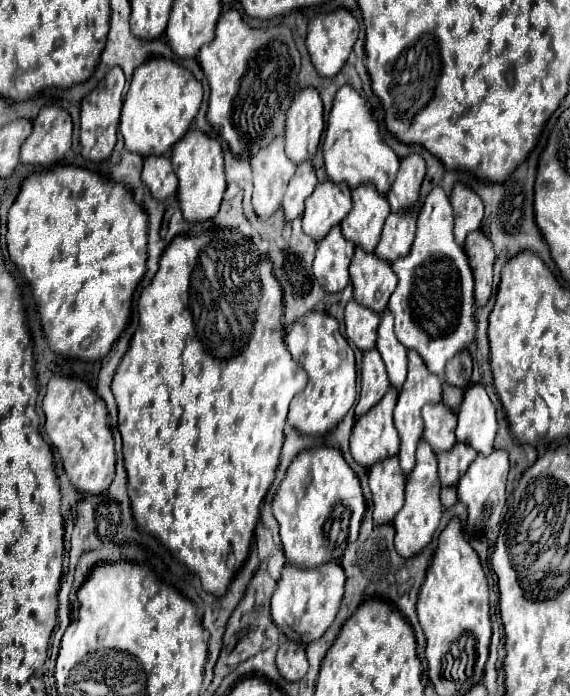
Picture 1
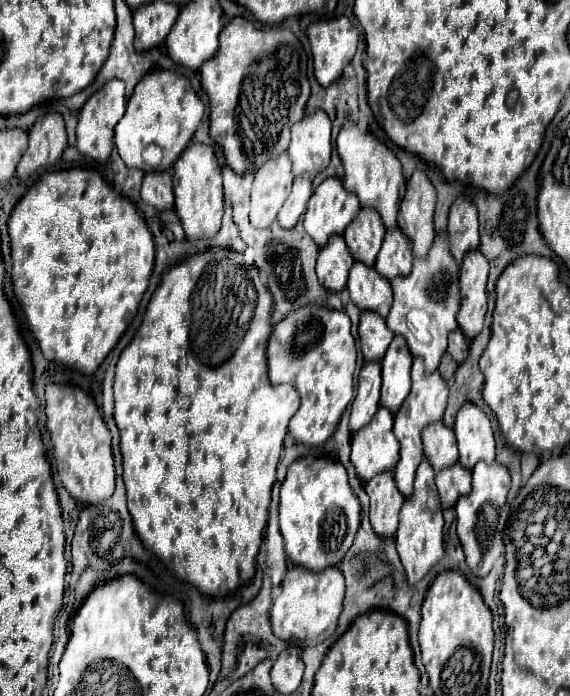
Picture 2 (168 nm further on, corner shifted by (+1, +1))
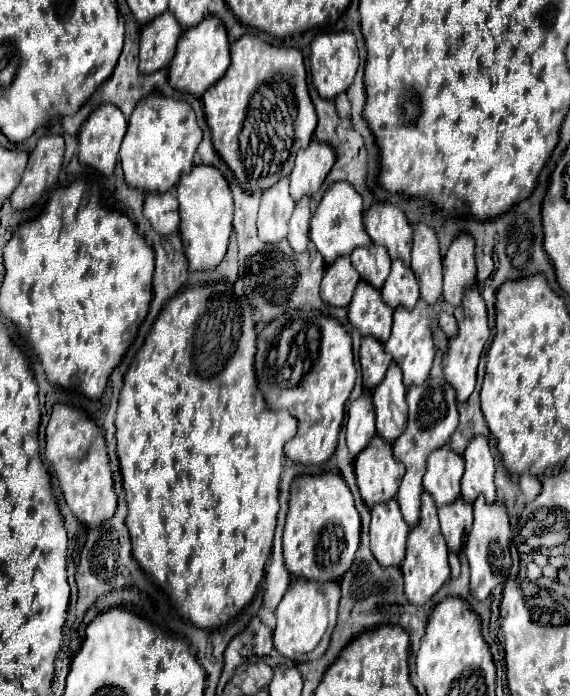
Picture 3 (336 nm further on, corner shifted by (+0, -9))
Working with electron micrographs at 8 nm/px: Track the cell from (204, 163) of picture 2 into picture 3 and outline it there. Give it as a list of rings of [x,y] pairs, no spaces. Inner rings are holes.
[[[196,164],[178,182],[178,212],[180,212],[180,236],[190,270],[216,268],[228,248],[228,238],[232,232],[232,192],[224,174],[208,164]]]

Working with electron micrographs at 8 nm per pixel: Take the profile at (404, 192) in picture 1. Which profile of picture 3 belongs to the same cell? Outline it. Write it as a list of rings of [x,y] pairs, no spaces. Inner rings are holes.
[[[418,222],[412,228],[412,270],[420,284],[420,298],[434,304],[442,292],[442,254],[438,236],[426,222]]]

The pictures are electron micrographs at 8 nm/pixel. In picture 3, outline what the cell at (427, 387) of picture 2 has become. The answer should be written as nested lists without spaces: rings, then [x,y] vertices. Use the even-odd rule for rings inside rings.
[[[428,378],[424,384],[414,384],[406,392],[406,400],[410,408],[408,426],[394,440],[392,446],[394,446],[396,458],[406,466],[406,474],[400,482],[396,500],[400,504],[402,516],[408,526],[414,526],[420,516],[420,494],[422,494],[422,476],[426,470],[426,458],[432,450],[444,446],[458,426],[458,410],[456,410],[454,398],[456,398],[454,388],[444,378]]]

